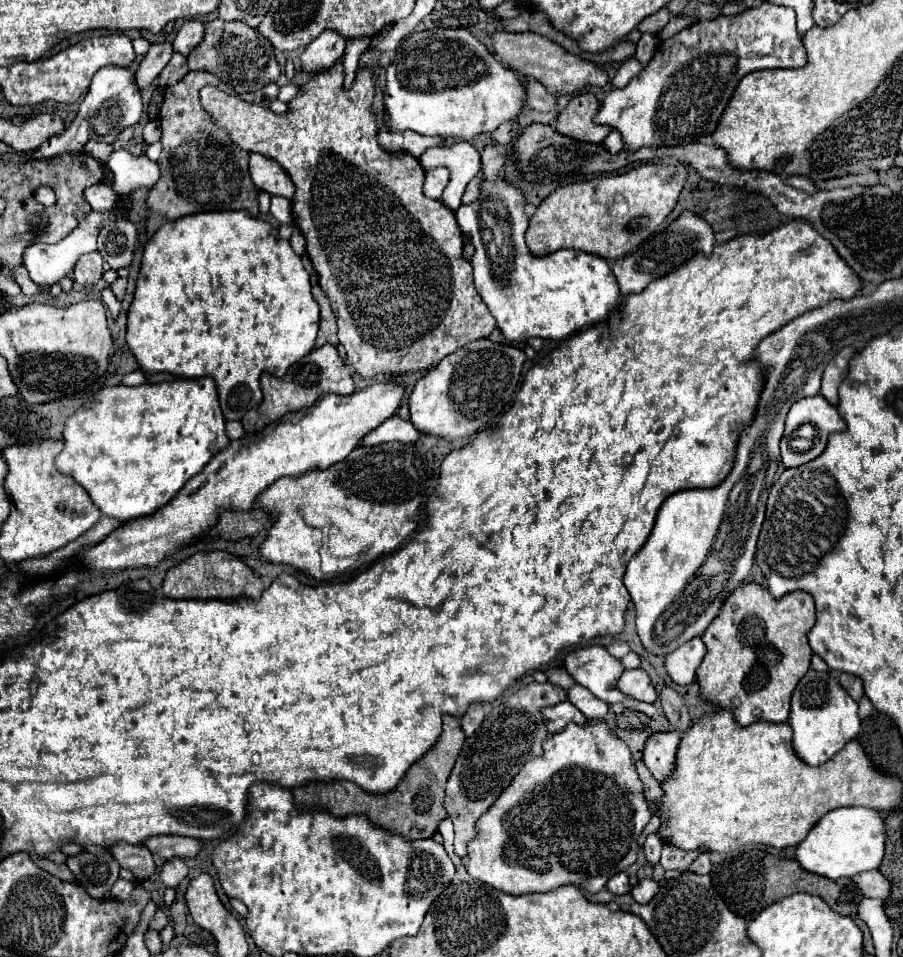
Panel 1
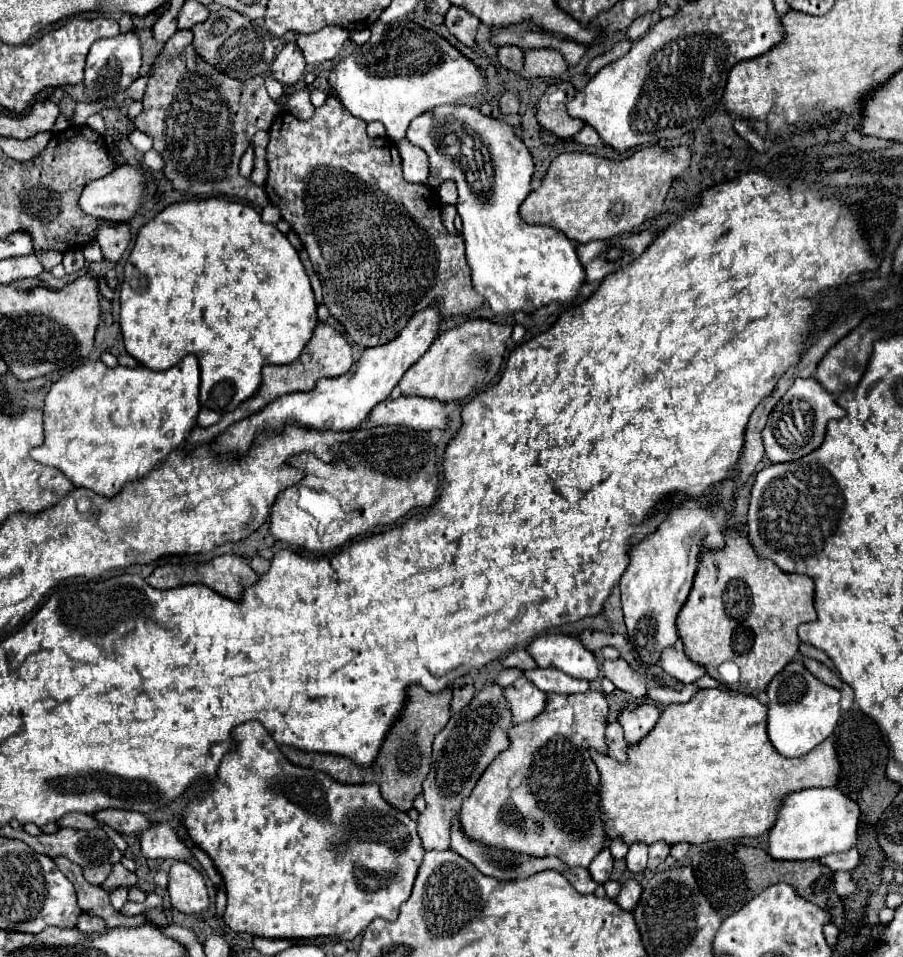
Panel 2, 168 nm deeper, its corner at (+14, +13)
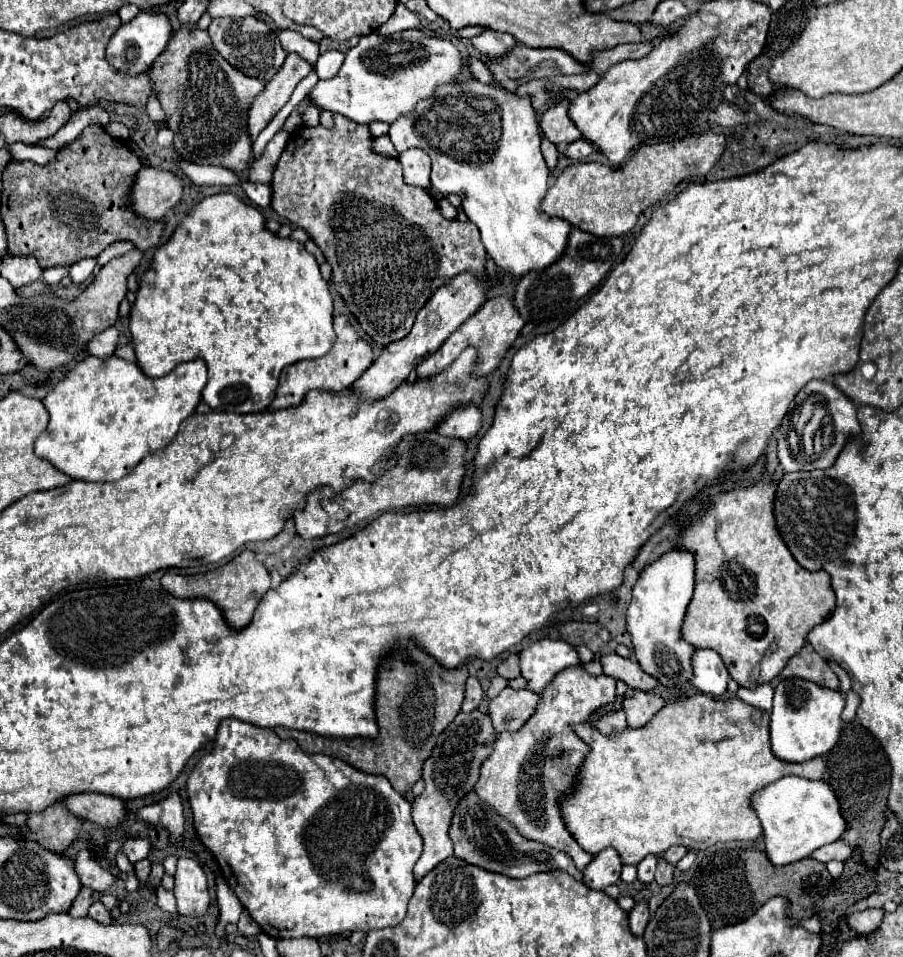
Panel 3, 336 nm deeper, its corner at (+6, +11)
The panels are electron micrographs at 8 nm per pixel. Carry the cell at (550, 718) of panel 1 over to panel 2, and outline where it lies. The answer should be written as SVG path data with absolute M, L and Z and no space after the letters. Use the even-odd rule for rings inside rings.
M520 677L510 687L506 687L506 699L510 701L514 723L532 721L534 717L538 717L546 707L546 697L548 695L526 677Z

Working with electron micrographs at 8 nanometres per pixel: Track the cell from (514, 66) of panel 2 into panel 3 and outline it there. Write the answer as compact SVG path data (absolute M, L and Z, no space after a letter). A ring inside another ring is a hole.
M486 27L484 33L480 33L478 37L472 39L472 45L478 53L498 57L498 55L504 55L506 51L510 51L510 47L514 47L516 41L508 33L498 33L498 31L492 31Z

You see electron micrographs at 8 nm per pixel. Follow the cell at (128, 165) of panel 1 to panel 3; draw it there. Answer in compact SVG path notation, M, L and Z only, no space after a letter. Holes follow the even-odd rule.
M182 161L180 173L196 185L234 185L238 183L238 177L232 171L226 171L224 167L214 167L214 165L196 165L196 163Z

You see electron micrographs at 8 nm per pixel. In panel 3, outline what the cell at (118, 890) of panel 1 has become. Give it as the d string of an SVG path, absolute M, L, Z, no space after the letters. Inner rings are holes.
M82 849L74 857L74 871L84 887L90 887L94 891L106 891L114 885L114 877L100 867L100 863L90 857L88 849Z

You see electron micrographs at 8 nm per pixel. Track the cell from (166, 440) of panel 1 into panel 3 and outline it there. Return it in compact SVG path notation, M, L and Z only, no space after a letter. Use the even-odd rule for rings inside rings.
M110 355L110 357L104 357L104 359L100 359L100 357L86 357L86 359L78 361L78 363L74 365L74 369L68 371L66 377L44 397L42 403L44 403L46 411L48 411L48 415L50 415L50 421L48 421L46 431L36 439L36 443L34 443L34 453L36 453L38 457L42 457L42 459L48 459L54 467L58 467L62 473L66 473L66 475L72 477L72 479L82 479L82 481L118 481L118 479L122 479L132 467L136 467L136 465L140 463L140 459L144 459L144 457L146 457L148 453L152 453L152 451L158 451L158 449L166 447L166 445L176 437L176 433L178 433L178 429L180 429L180 423L182 423L186 417L190 417L190 413L194 413L194 409L196 409L196 405L198 405L198 401L200 401L200 393L202 393L204 385L206 385L206 363L204 363L202 359L182 363L182 365L178 365L176 369L172 369L168 375L158 377L158 379L152 379L152 377L146 377L136 363L124 361L124 359L116 357L116 355Z

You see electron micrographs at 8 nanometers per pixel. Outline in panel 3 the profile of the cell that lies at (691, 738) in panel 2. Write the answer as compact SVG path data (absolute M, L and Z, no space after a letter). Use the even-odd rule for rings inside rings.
M696 693L694 697L686 699L686 701L674 701L664 705L658 715L654 715L654 719L650 719L644 727L626 727L620 733L614 735L602 735L592 723L582 723L582 725L574 725L574 731L578 733L578 737L590 747L590 753L586 755L586 759L582 761L582 769L578 769L578 777L574 781L574 791L562 795L562 799L558 801L560 811L562 811L562 821L566 825L566 829L572 833L572 837L578 841L578 845L588 851L590 855L598 855L600 851L604 851L606 847L614 847L622 859L622 863L626 865L638 865L646 855L660 855L662 851L666 851L672 845L684 845L688 849L708 849L718 841L754 841L758 839L758 835L762 835L762 827L758 823L758 817L754 815L754 811L750 811L750 795L762 787L766 787L768 783L774 783L786 775L798 775L798 777L810 777L810 779L822 779L826 773L826 763L822 761L822 757L818 759L810 759L806 763L786 763L774 757L774 753L770 751L770 735L768 735L768 723L770 723L770 715L762 709L756 709L748 703L744 703L742 699L712 699L710 695L704 693Z

